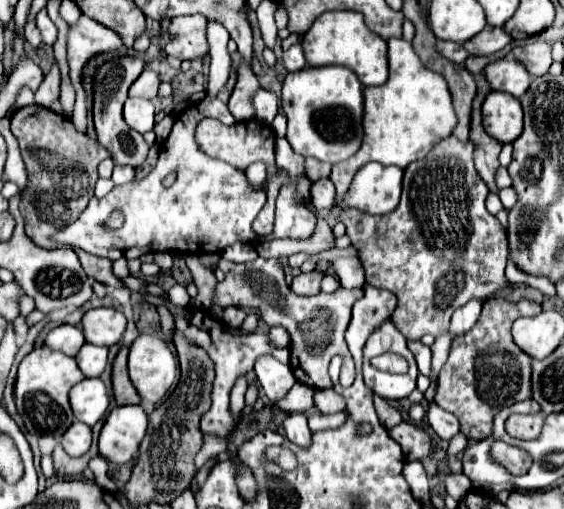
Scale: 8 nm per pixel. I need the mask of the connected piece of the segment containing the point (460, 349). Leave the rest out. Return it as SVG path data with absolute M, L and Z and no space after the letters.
M497 295L483 301L483 311L475 327L453 339L451 353L437 381L435 403L461 421L461 431L475 441L491 435L493 417L507 405L531 397L531 357L511 339L511 325L525 315L539 315L541 305L529 299L517 303Z

